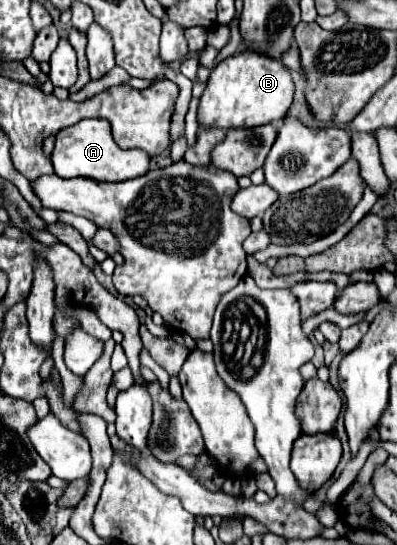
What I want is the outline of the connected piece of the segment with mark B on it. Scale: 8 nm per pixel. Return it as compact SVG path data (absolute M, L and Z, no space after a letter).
M240 51L212 69L198 103L198 125L222 129L260 127L284 119L292 103L292 95L294 83L290 71L280 61L252 51Z

